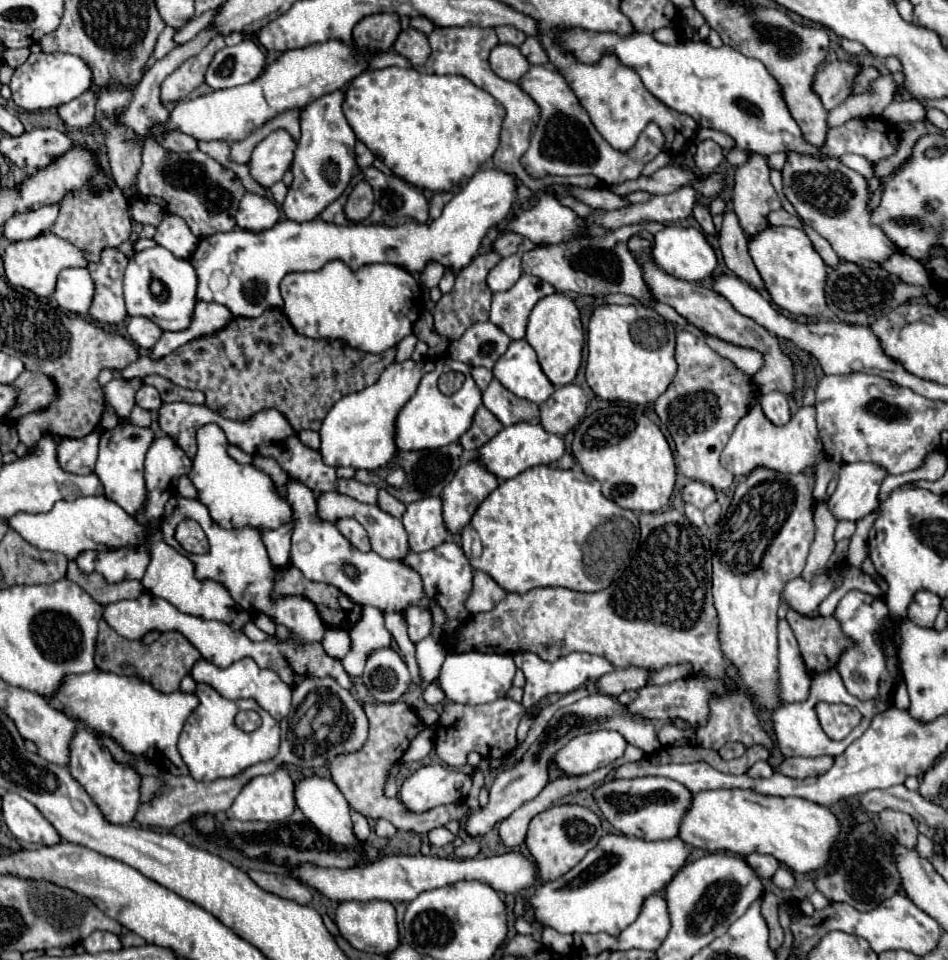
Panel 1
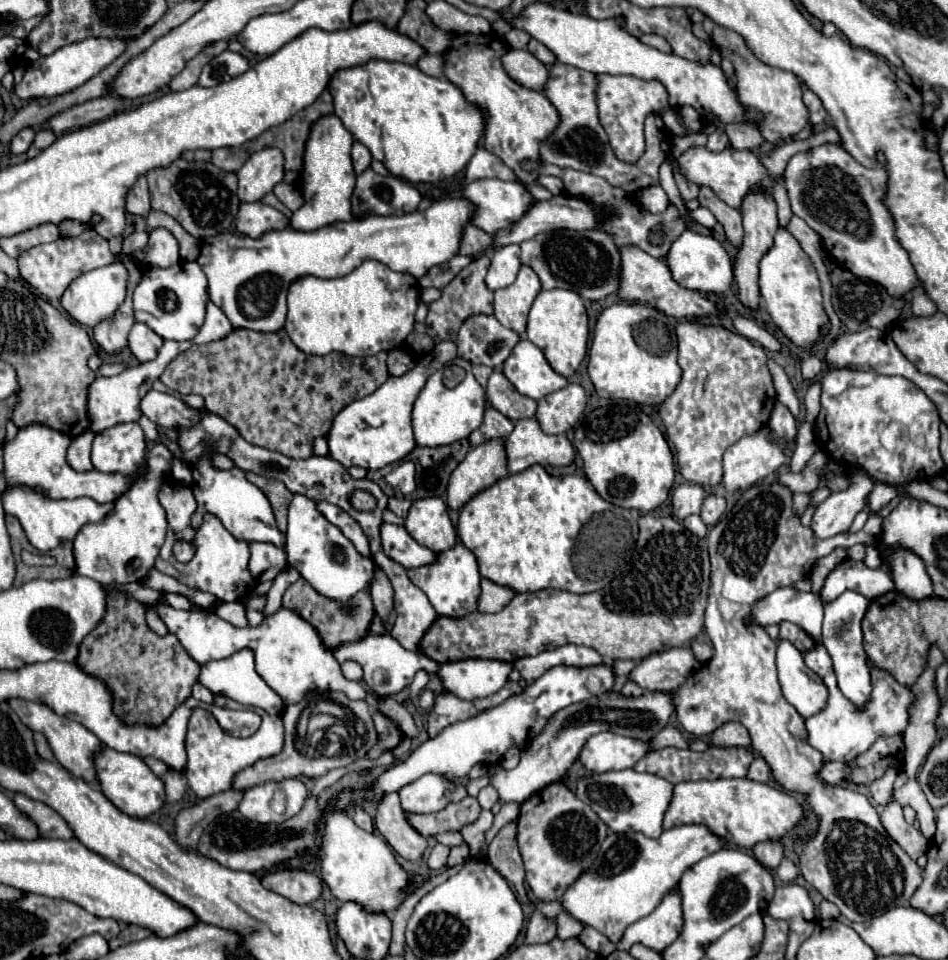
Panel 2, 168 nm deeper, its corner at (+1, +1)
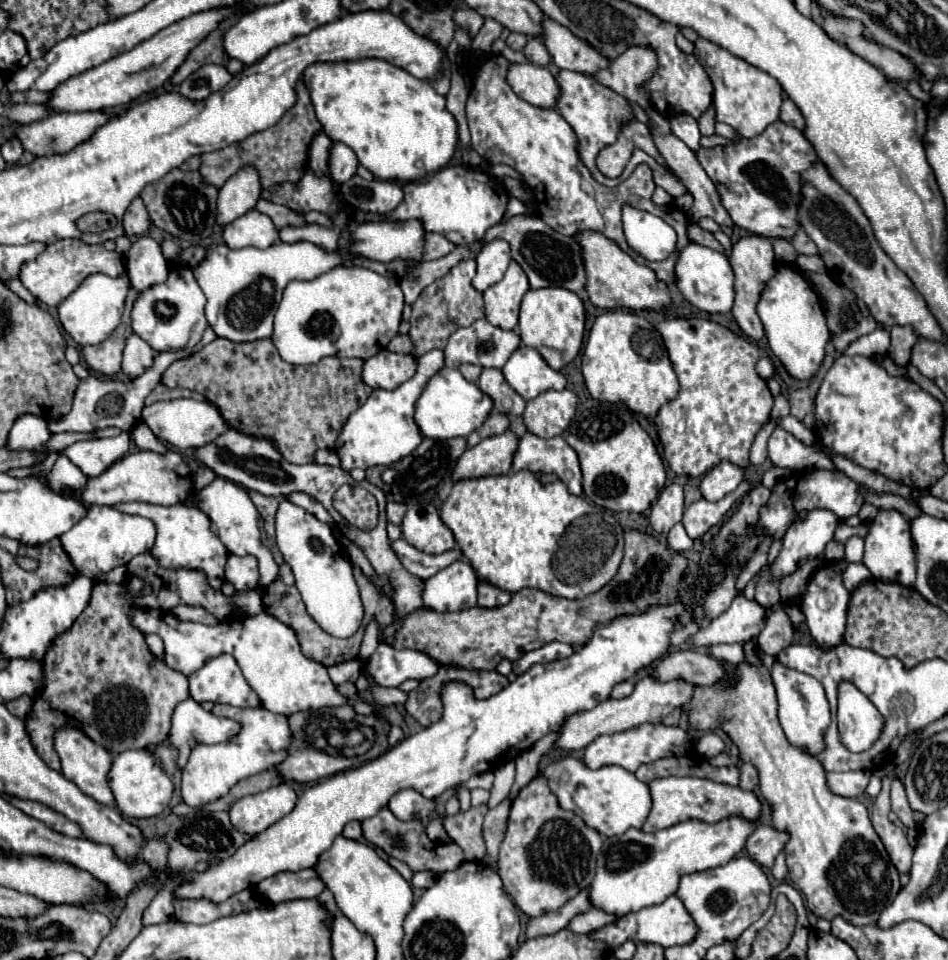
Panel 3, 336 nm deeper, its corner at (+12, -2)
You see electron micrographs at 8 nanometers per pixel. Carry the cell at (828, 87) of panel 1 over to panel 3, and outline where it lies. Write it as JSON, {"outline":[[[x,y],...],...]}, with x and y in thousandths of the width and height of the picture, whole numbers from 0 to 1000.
{"outline":[[[827,101],[827,105],[825,105],[825,111],[823,111],[823,126],[827,126],[829,130],[840,132],[842,136],[848,134],[848,122],[846,122],[846,118],[842,116],[842,111],[840,111],[831,101]]]}

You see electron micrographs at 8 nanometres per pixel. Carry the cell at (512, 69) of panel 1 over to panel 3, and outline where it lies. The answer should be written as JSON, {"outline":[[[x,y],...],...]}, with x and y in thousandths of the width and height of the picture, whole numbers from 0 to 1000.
{"outline":[[[542,66],[536,74],[536,86],[542,97],[553,105],[572,114],[586,114],[586,107],[591,103],[591,91],[576,70],[561,66]]]}

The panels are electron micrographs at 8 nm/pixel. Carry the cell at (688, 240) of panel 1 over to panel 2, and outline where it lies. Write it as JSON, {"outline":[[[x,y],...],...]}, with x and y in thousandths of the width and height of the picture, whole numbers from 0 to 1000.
{"outline":[[[723,238],[720,244],[714,250],[710,250],[701,273],[704,273],[704,277],[710,285],[710,292],[714,296],[718,296],[720,300],[742,304],[742,306],[765,304],[773,292],[773,277],[769,273],[765,258],[752,246],[742,246],[727,238]]]}

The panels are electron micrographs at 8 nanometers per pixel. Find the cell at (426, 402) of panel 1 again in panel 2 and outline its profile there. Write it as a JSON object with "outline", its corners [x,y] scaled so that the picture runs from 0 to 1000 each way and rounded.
{"outline":[[[480,373],[480,379],[491,383],[491,394],[484,402],[480,404],[469,404],[465,398],[465,385],[453,392],[450,400],[442,408],[438,423],[436,423],[436,433],[434,433],[434,444],[436,444],[436,454],[440,465],[467,465],[467,463],[478,463],[482,458],[493,456],[499,448],[505,446],[509,438],[509,429],[514,425],[512,417],[512,406],[507,400],[501,396],[497,388],[497,379],[491,377],[488,373]]]}

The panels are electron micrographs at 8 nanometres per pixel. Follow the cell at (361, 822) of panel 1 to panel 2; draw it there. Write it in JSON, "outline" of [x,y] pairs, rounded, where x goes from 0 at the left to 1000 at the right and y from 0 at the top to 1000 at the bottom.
{"outline":[[[374,842],[372,844],[372,856],[379,863],[383,863],[385,867],[393,867],[393,854],[391,854],[391,850],[383,842]]]}

